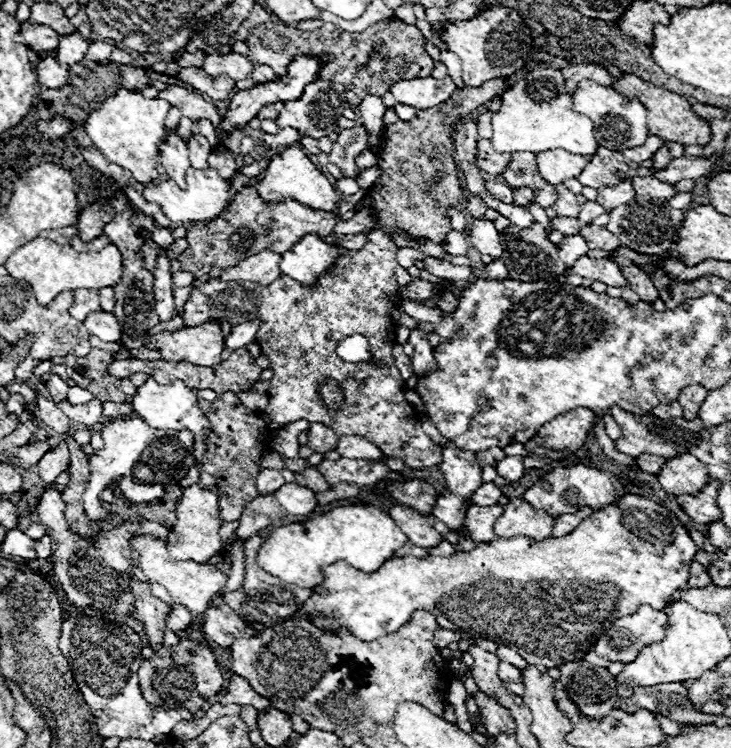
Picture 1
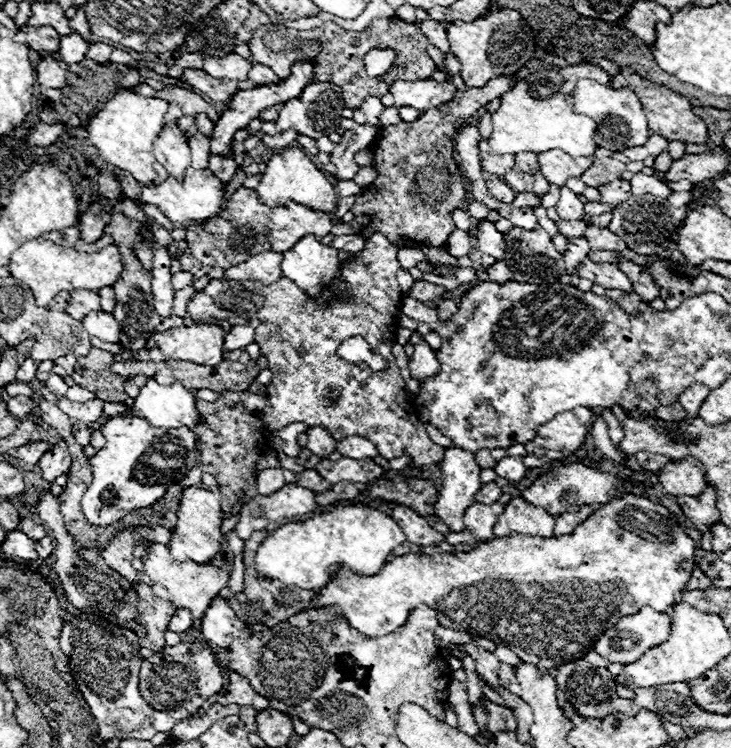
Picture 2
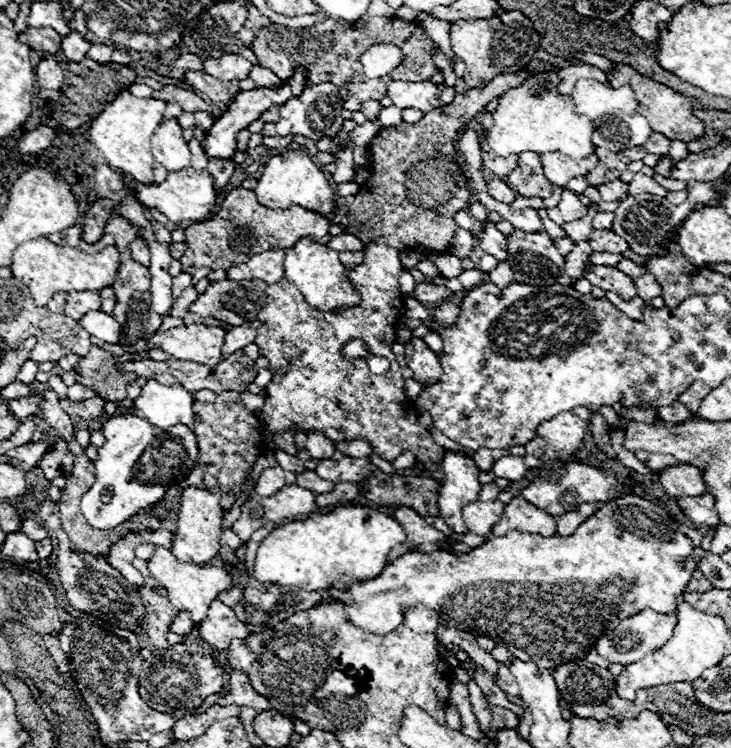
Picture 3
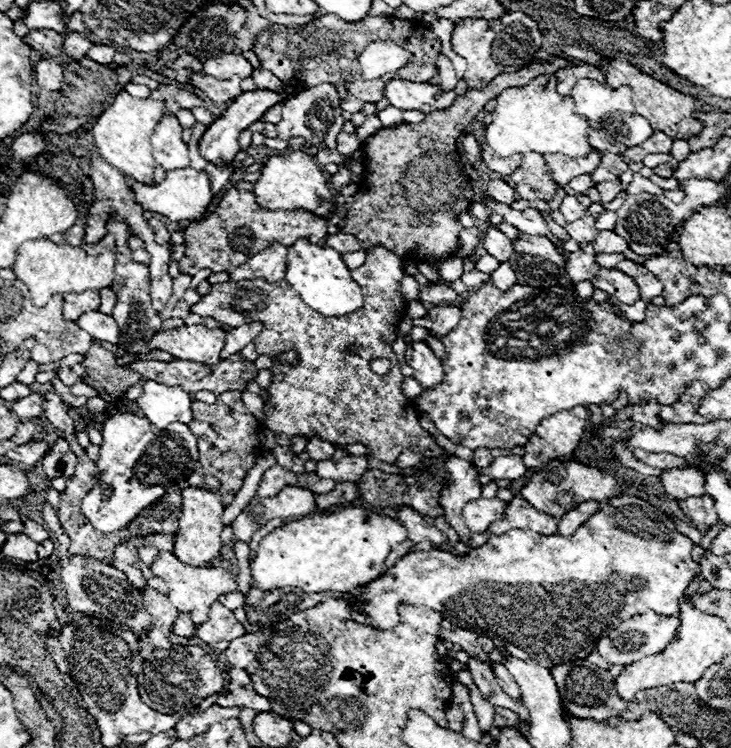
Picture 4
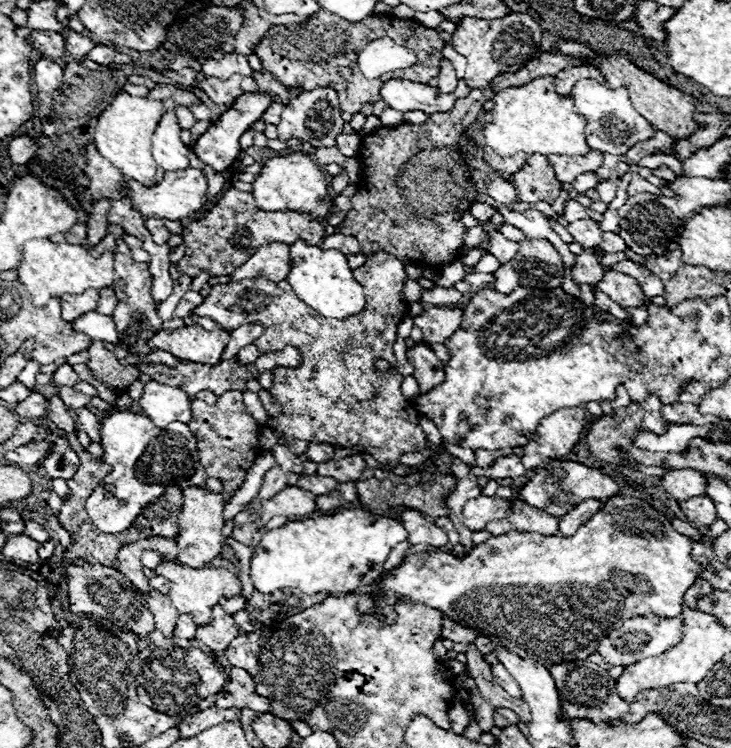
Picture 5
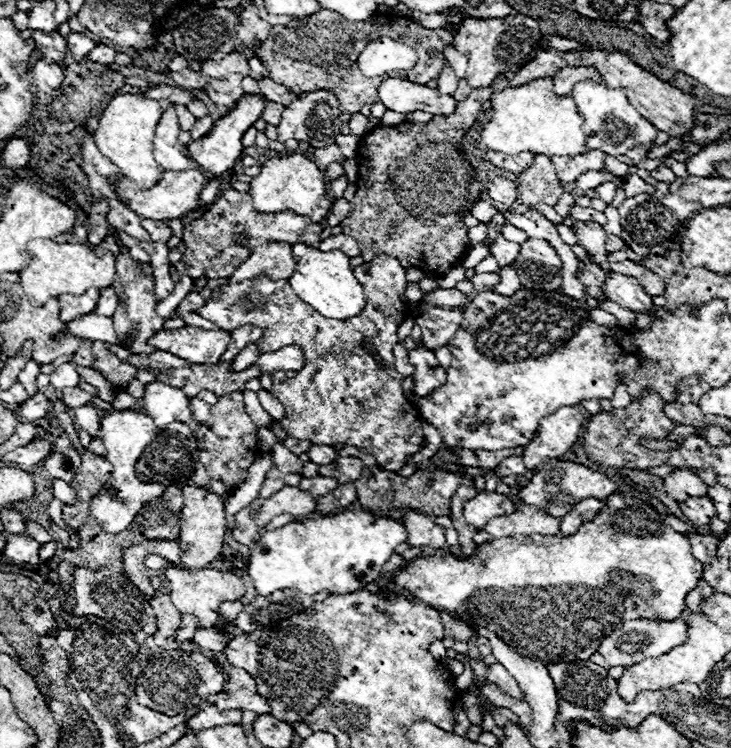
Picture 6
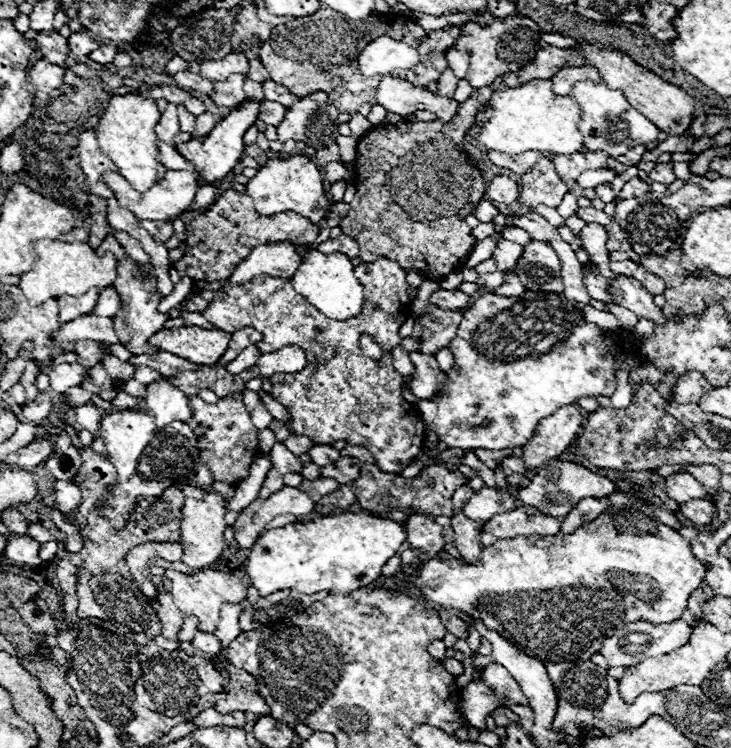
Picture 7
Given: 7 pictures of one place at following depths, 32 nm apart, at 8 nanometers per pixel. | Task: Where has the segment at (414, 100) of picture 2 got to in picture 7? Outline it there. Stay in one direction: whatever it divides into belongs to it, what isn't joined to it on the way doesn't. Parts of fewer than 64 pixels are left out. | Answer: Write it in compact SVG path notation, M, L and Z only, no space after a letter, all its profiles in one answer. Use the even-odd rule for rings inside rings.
M384 76L378 86L376 102L394 114L412 114L416 110L432 110L442 122L450 122L458 112L458 102L432 94L426 88L416 88L402 78Z

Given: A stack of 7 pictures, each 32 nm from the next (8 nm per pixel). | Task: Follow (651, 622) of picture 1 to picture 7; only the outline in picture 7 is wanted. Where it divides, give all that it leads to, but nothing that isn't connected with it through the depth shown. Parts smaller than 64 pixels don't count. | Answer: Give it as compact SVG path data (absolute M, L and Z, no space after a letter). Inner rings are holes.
M684 618L674 620L670 624L662 624L662 626L654 626L650 622L630 622L622 630L616 630L616 634L602 644L600 654L606 658L608 666L628 668L628 666L634 666L634 664L642 662L644 658L662 656L662 654L668 654L668 652L688 644L690 632L692 632L692 626Z

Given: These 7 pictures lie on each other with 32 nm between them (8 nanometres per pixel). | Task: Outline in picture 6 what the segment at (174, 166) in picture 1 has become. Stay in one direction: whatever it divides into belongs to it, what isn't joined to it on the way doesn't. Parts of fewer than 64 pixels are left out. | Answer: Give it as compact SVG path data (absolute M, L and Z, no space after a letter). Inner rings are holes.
M172 104L162 112L162 118L156 126L156 138L154 138L154 158L156 162L166 170L187 170L197 169L192 159L184 156L182 144L178 144L178 116L176 106Z

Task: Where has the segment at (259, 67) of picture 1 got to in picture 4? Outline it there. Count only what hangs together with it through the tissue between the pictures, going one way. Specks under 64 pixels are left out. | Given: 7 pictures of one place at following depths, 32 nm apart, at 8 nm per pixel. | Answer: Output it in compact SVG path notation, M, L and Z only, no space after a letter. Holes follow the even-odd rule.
M264 68L254 70L252 72L252 78L254 78L254 82L256 82L256 86L260 90L272 90L272 92L282 92L284 90L284 84L272 72L268 72Z

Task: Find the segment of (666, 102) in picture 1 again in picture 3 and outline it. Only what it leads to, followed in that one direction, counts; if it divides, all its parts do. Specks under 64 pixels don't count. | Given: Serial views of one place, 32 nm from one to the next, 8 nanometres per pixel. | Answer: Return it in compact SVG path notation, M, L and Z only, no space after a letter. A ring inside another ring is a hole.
M614 64L614 70L608 72L608 84L612 88L620 88L620 86L628 84L634 90L634 96L636 96L638 106L640 106L640 114L644 114L644 118L648 118L648 124L652 126L654 132L660 132L670 140L684 140L684 142L696 140L704 134L704 124L692 114L694 112L692 98L688 98L688 96L684 96L684 94L680 94L680 92L660 84L660 82L654 82L654 80L642 76L632 66Z

